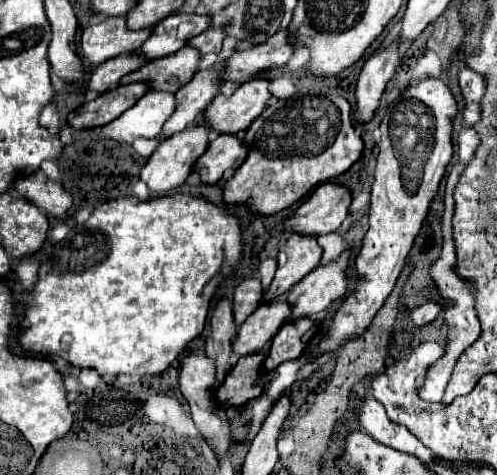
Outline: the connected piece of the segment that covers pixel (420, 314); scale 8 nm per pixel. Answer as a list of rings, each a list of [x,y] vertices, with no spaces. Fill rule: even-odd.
[[[424,303],[424,305],[420,305],[420,307],[416,307],[416,309],[410,311],[410,319],[412,319],[414,325],[426,325],[426,323],[434,321],[440,311],[442,311],[440,305],[436,305],[436,303]]]

